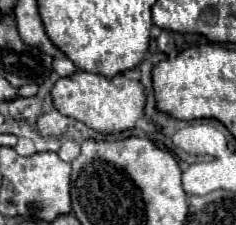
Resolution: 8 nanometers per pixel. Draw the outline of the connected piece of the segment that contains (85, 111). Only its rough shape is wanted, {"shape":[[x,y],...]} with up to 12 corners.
{"shape":[[118,74],[60,78],[60,114],[100,134],[144,118],[144,86]]}

